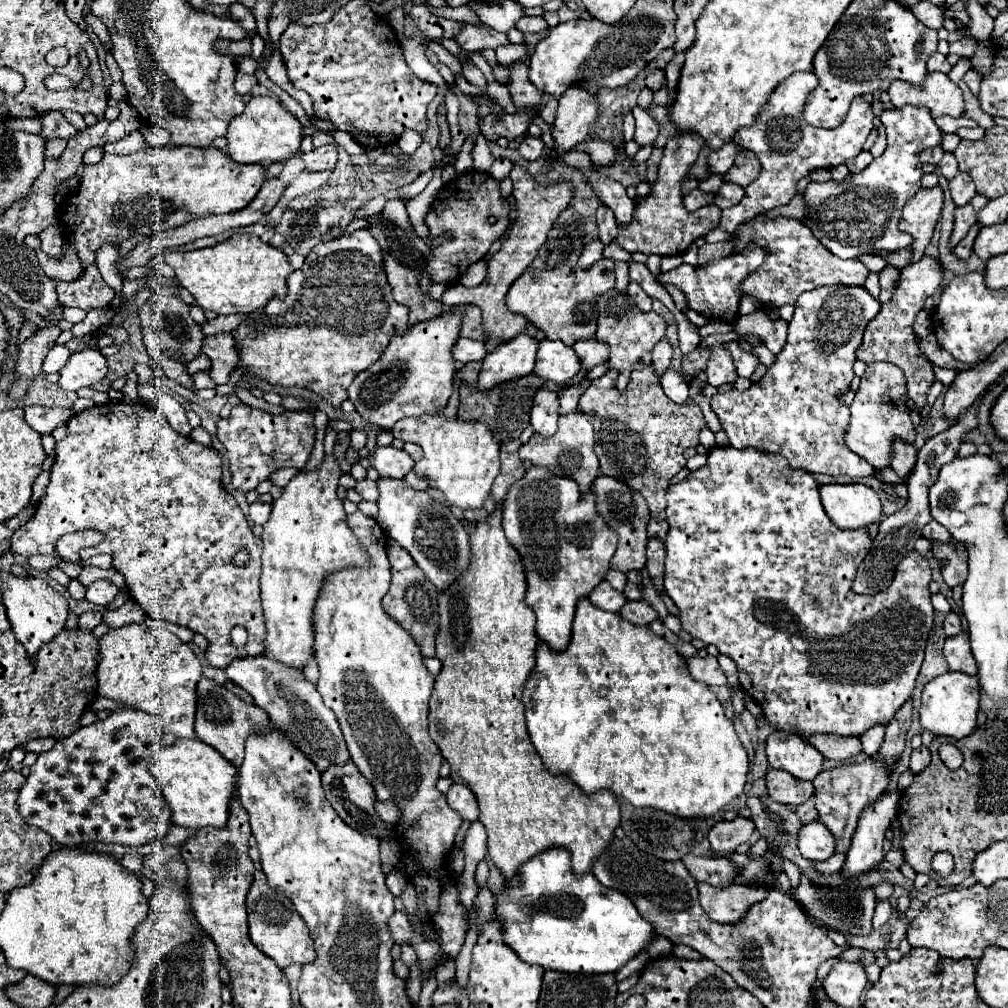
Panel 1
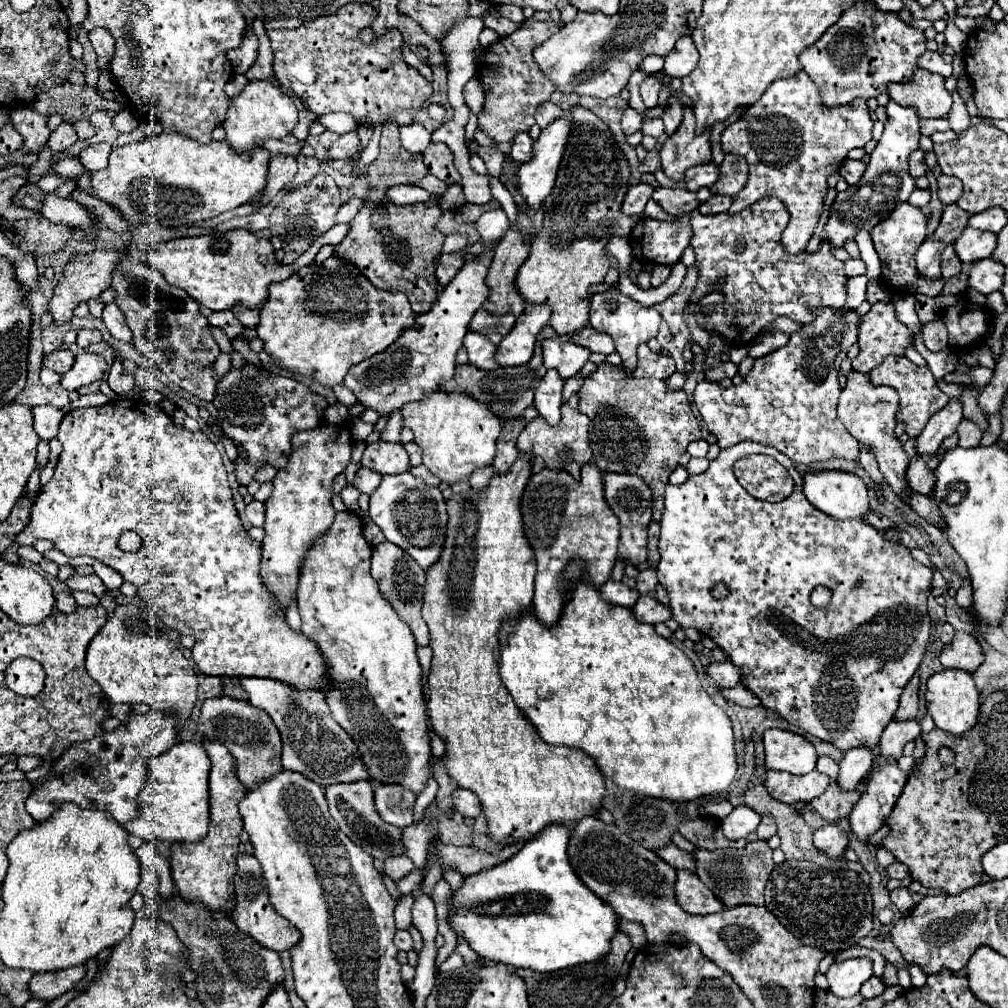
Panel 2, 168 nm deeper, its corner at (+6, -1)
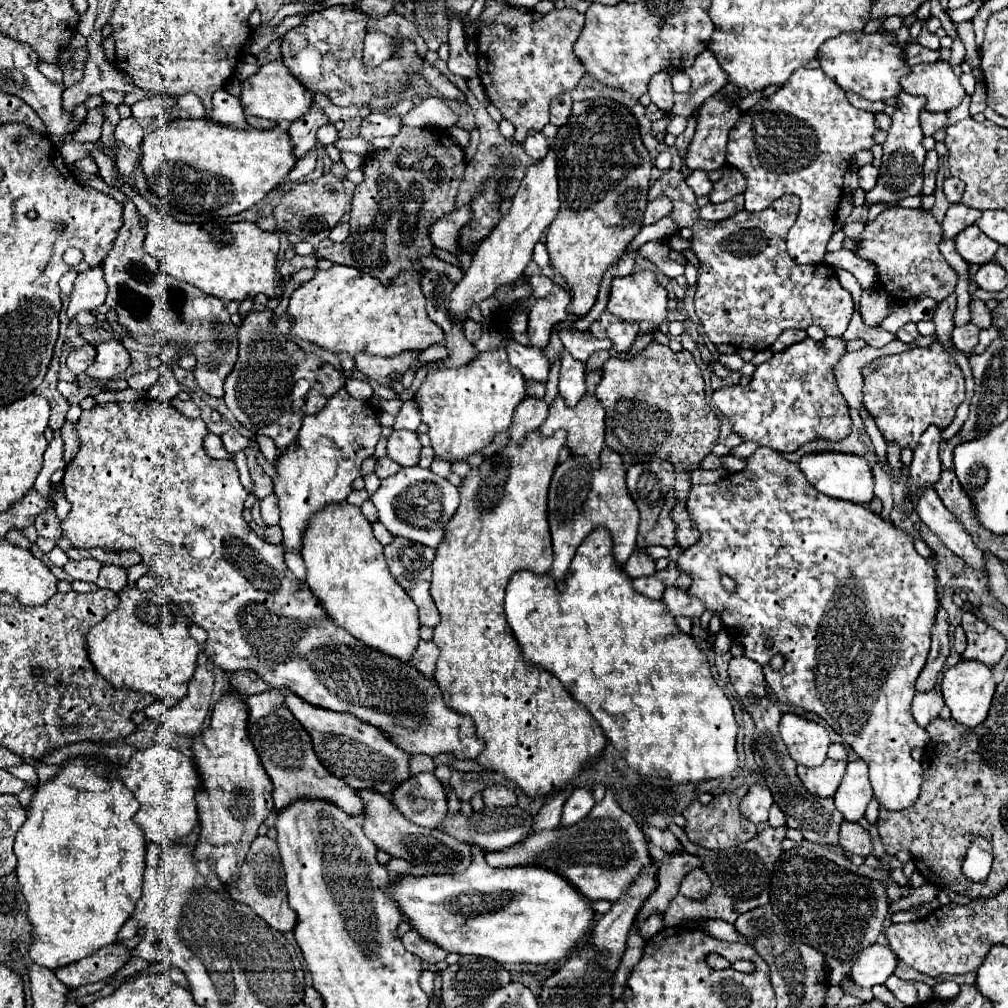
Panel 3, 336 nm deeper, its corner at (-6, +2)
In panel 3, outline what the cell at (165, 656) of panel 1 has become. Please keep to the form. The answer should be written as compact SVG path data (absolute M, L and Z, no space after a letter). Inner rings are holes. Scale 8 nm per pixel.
M124 588L120 594L120 606L116 612L110 612L98 626L92 626L88 632L88 656L94 668L116 688L126 688L142 694L150 694L154 700L164 701L166 698L180 700L188 690L188 682L196 670L196 658L202 646L188 634L188 624L184 620L182 610L170 602L168 598L158 596L156 592L142 592L138 588Z

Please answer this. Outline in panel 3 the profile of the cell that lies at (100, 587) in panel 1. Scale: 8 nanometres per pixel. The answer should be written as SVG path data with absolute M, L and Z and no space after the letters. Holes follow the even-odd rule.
M80 560L80 562L68 562L68 566L64 566L64 570L74 578L74 580L84 580L84 582L96 582L98 578L98 570L102 568L102 564L98 560Z

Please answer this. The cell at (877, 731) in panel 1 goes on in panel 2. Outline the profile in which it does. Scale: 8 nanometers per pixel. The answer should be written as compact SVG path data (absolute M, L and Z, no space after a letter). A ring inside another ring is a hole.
M856 747L846 751L844 759L840 761L840 775L836 779L838 787L844 791L856 789L860 779L864 779L870 767L872 767L872 753L868 753L868 749Z

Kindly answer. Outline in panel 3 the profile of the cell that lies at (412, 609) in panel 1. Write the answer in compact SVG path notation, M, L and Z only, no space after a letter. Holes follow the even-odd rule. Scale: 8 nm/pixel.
M394 538L394 542L390 542L388 546L384 546L384 556L390 568L390 574L394 576L394 580L406 590L406 594L414 600L414 604L420 610L420 624L428 626L428 628L436 628L440 618L438 618L438 610L434 606L434 600L430 596L430 576L432 576L432 560L434 560L434 552L428 546L416 544L412 540L406 538Z

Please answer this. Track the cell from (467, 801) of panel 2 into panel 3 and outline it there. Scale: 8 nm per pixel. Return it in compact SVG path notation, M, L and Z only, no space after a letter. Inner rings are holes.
M492 786L482 792L484 806L512 806L516 804L516 796L506 786Z

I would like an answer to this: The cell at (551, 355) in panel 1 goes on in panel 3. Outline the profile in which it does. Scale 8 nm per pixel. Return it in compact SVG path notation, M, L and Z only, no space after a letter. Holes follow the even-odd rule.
M562 328L562 330L558 330L558 334L560 334L564 348L572 354L572 358L576 358L580 362L586 362L590 358L590 354L594 354L598 350L610 350L612 348L610 340L594 338L588 330L578 332L578 330L570 330L570 328Z

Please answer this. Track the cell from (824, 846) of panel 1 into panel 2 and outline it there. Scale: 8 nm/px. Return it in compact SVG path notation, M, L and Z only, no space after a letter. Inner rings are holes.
M824 825L818 831L814 831L814 845L828 853L828 857L842 857L848 847L848 835L838 825Z

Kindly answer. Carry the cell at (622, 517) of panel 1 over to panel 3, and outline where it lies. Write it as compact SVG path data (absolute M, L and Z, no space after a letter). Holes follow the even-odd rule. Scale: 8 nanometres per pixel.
M654 460L646 464L632 464L626 472L628 492L638 506L640 526L638 526L638 546L666 546L668 550L676 546L674 542L674 522L670 520L670 510L674 508L674 468L666 460Z

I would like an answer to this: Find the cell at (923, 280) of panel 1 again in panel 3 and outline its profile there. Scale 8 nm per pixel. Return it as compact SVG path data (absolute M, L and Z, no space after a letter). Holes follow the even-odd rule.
M962 202L952 204L942 222L942 238L948 238L948 240L956 238L964 228L972 226L980 216L982 216L982 212L976 208L968 208Z

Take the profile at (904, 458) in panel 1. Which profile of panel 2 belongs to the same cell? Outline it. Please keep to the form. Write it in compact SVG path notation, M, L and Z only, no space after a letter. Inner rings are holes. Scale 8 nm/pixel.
M914 457L908 465L906 471L908 483L916 493L922 493L926 497L932 497L934 493L934 485L936 485L936 475L932 471L932 467L928 465L928 461L924 457Z

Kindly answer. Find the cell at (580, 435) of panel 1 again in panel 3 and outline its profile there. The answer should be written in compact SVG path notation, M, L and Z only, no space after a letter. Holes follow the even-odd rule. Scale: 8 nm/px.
M600 370L590 372L586 378L586 394L584 394L584 398L580 398L580 402L574 408L568 408L564 404L564 400L558 396L554 400L554 404L550 406L546 422L538 428L540 434L544 434L544 436L552 436L558 428L566 430L566 434L568 434L566 446L570 448L572 456L584 456L584 458L588 458L588 462L592 466L598 466L598 456L604 450L604 408L596 402L596 396L594 396L598 382L600 382Z

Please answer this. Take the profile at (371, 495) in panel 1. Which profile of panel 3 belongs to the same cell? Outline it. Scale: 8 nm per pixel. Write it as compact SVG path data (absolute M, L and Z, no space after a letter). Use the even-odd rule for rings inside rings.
M380 458L378 462L376 462L376 476L378 478L388 478L388 476L392 476L392 474L396 474L400 470L400 464L396 464L394 460L390 460L390 458Z

